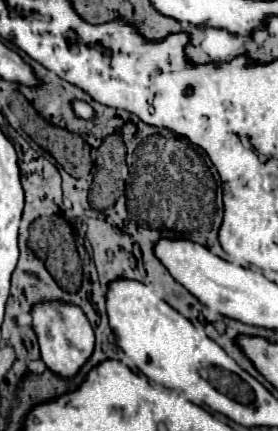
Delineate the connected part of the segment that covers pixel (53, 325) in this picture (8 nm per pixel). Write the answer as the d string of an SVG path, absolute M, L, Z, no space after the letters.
M52 300L52 302L34 304L30 316L32 316L32 328L38 336L44 364L60 376L76 374L78 368L88 360L88 356L94 350L94 330L82 308L70 302Z

